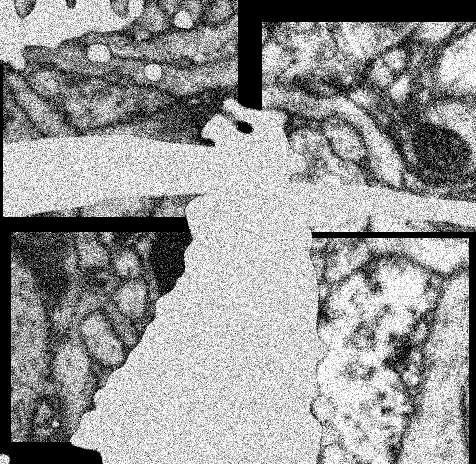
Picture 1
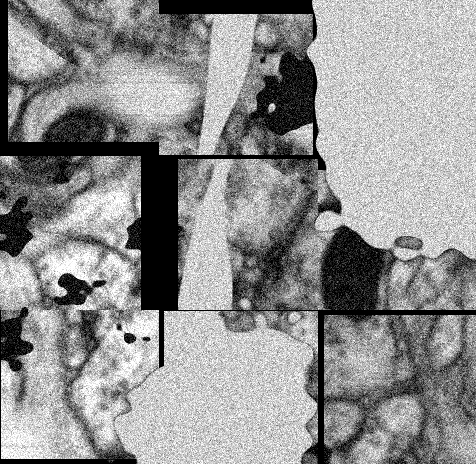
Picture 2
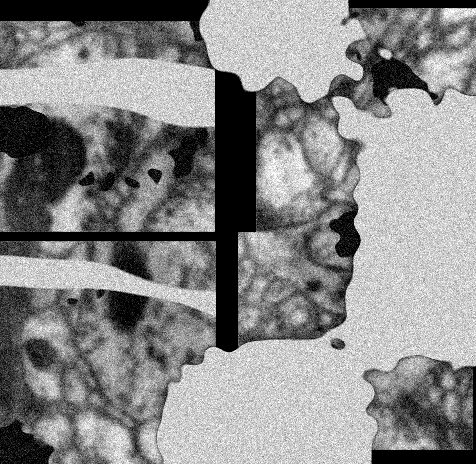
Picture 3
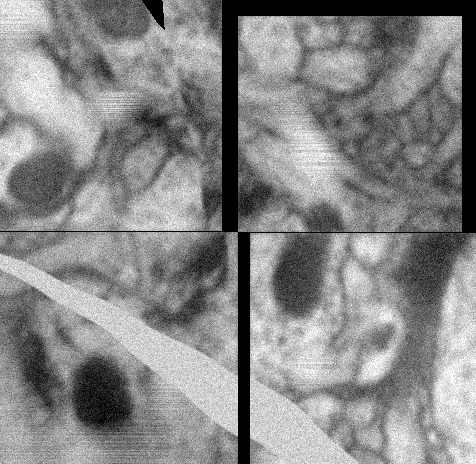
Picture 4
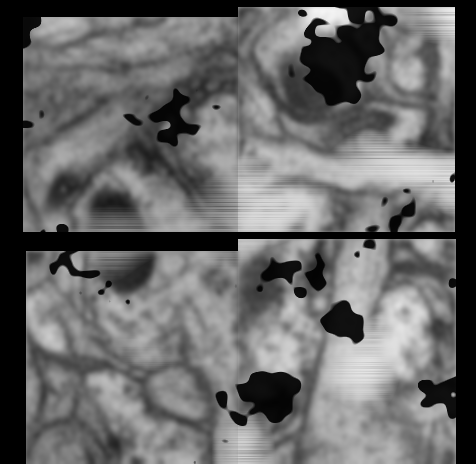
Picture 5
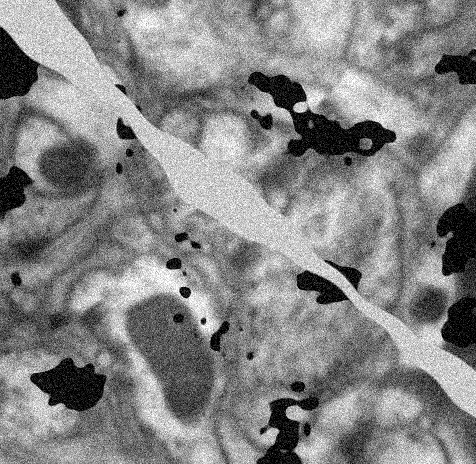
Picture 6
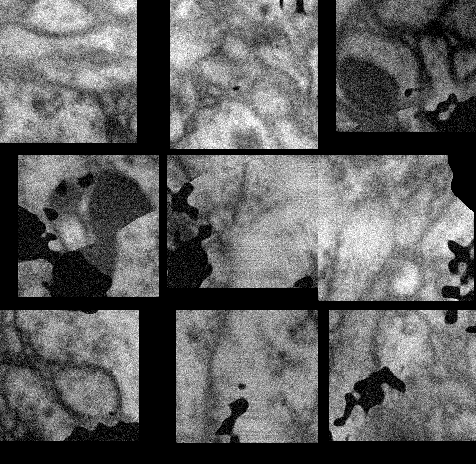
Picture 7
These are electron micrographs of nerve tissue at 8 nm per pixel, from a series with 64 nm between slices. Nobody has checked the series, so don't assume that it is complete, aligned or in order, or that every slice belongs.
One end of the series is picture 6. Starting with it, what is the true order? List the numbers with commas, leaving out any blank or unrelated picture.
6, 3, 4, 5, 1, 2, 7

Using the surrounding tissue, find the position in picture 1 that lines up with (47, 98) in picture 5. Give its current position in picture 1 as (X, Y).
(112, 83)

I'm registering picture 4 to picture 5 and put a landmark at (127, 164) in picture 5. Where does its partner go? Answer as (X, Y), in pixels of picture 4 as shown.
(270, 204)

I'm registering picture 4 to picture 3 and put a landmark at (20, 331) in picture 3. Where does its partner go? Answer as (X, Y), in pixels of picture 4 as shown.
(401, 314)

